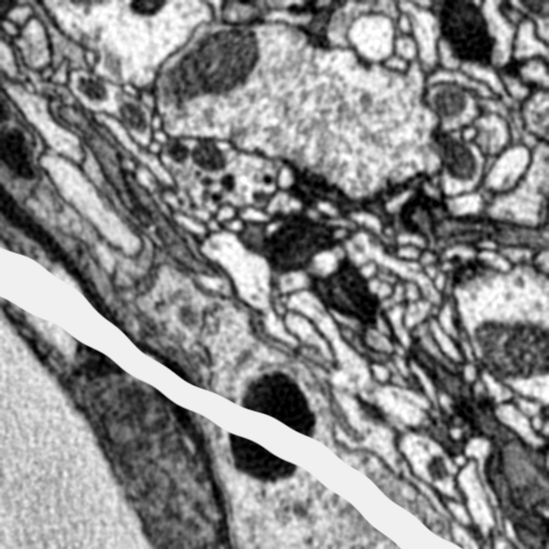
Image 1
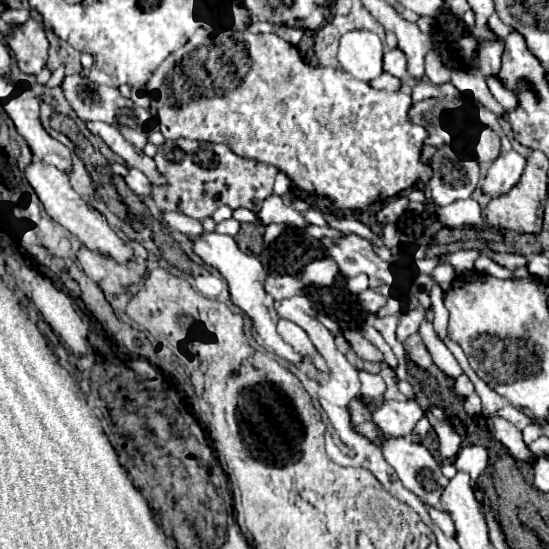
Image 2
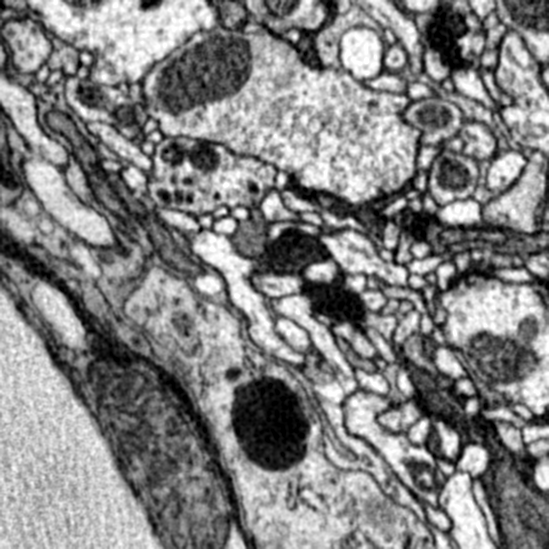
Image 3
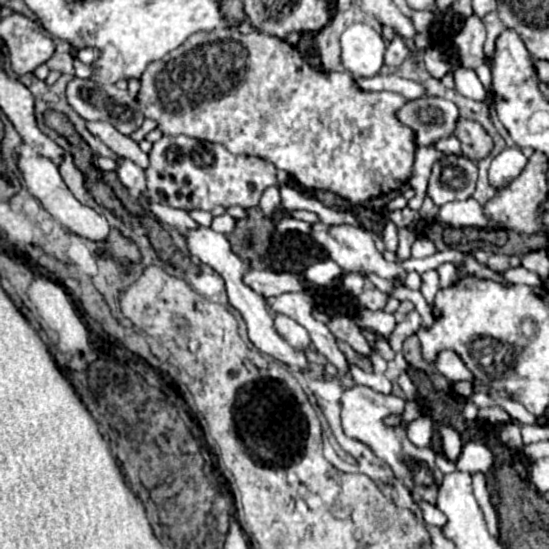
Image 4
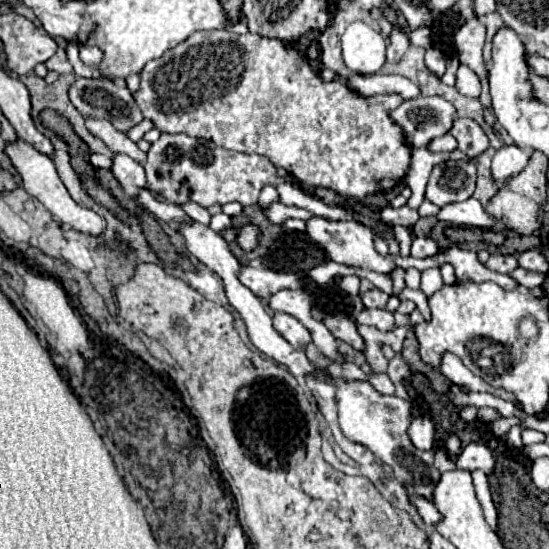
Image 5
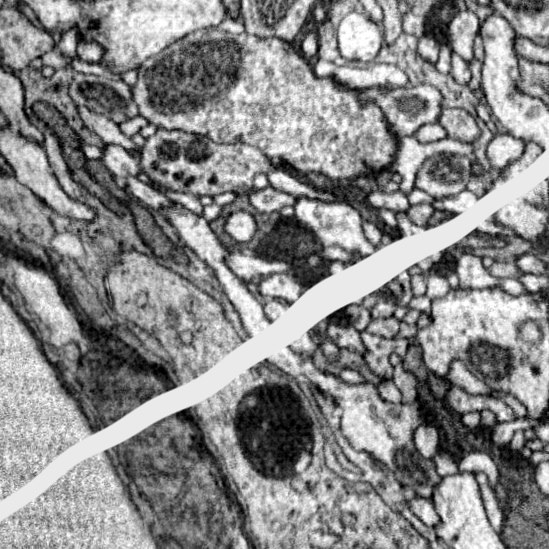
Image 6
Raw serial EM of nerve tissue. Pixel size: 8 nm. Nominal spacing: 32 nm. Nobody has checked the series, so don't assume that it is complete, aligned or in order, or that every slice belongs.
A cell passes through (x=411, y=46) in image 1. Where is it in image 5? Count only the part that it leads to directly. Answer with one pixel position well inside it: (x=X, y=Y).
(x=400, y=40)

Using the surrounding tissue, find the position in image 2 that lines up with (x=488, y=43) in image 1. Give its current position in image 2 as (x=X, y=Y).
(x=479, y=57)

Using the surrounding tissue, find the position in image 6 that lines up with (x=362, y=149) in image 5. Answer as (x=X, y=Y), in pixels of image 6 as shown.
(x=354, y=136)

